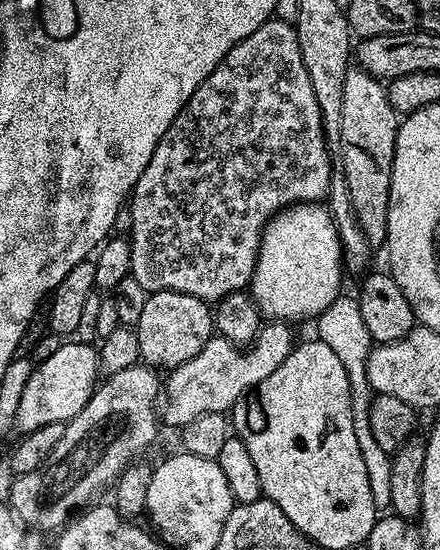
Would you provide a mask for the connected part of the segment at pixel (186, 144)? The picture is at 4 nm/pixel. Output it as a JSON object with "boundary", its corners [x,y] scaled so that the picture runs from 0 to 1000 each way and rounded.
{"boundary":[[[609,35],[580,58],[564,62],[564,69],[548,73],[495,115],[491,127],[482,127],[482,135],[464,142],[464,149],[441,165],[432,184],[414,195],[414,205],[395,216],[373,251],[364,251],[336,302],[327,302],[327,316],[318,316],[302,349],[291,358],[291,385],[295,378],[291,435],[300,455],[295,500],[305,502],[309,513],[318,513],[318,520],[327,520],[336,533],[391,527],[409,535],[436,535],[470,549],[498,549],[530,531],[552,529],[577,504],[586,449],[605,405],[661,371],[723,367],[748,351],[755,325],[750,276],[755,269],[743,262],[732,238],[727,189],[718,185],[718,171],[709,164],[709,142],[700,142],[700,127],[691,127],[675,49],[655,36]]]}

